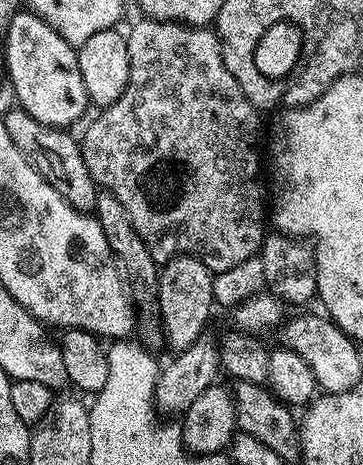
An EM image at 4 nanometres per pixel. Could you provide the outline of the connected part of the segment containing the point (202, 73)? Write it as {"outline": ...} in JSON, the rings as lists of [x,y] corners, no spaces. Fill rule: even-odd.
{"outline":[[[141,17],[140,22],[136,22],[132,26],[132,31],[127,31],[128,51],[130,52],[130,80],[126,84],[126,92],[122,92],[122,96],[118,96],[118,100],[114,100],[114,104],[103,107],[99,111],[100,114],[88,127],[84,130],[84,138],[79,139],[80,151],[86,160],[86,168],[90,172],[92,179],[96,181],[100,190],[108,190],[114,196],[118,196],[119,203],[122,208],[126,208],[126,216],[130,216],[130,220],[134,224],[134,232],[138,232],[138,236],[142,236],[142,244],[146,244],[146,248],[150,252],[150,256],[157,264],[163,264],[172,258],[178,258],[181,254],[190,254],[193,258],[198,259],[202,264],[206,264],[206,268],[211,270],[213,275],[226,272],[226,268],[235,268],[236,265],[242,264],[242,260],[250,260],[257,257],[260,253],[260,245],[263,244],[266,237],[266,229],[264,230],[264,222],[266,226],[266,198],[260,195],[260,154],[256,151],[256,145],[260,142],[260,118],[261,111],[250,104],[250,100],[246,100],[246,96],[242,92],[242,88],[238,88],[238,80],[234,80],[234,76],[230,76],[230,72],[226,68],[226,64],[222,60],[222,52],[220,51],[220,39],[216,37],[215,29],[208,26],[186,26],[183,22],[159,22],[153,18]]]}

